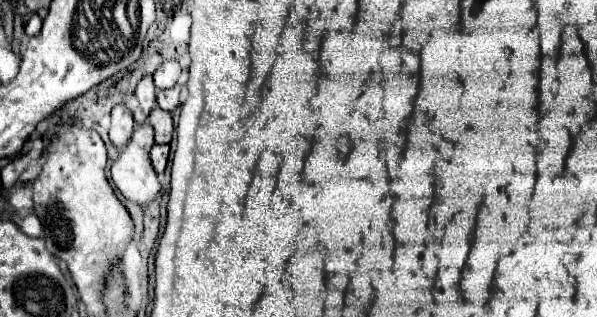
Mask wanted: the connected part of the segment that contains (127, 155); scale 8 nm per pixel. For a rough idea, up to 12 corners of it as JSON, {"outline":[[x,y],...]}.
{"outline":[[138,124],[112,166],[120,194],[146,208],[160,192],[148,160],[152,126]]}

